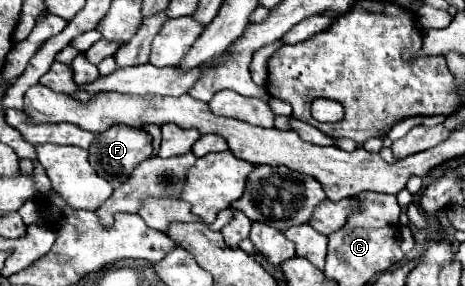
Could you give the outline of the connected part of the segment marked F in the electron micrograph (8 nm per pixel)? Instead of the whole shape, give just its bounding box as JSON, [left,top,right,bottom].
[89,125,153,185]

